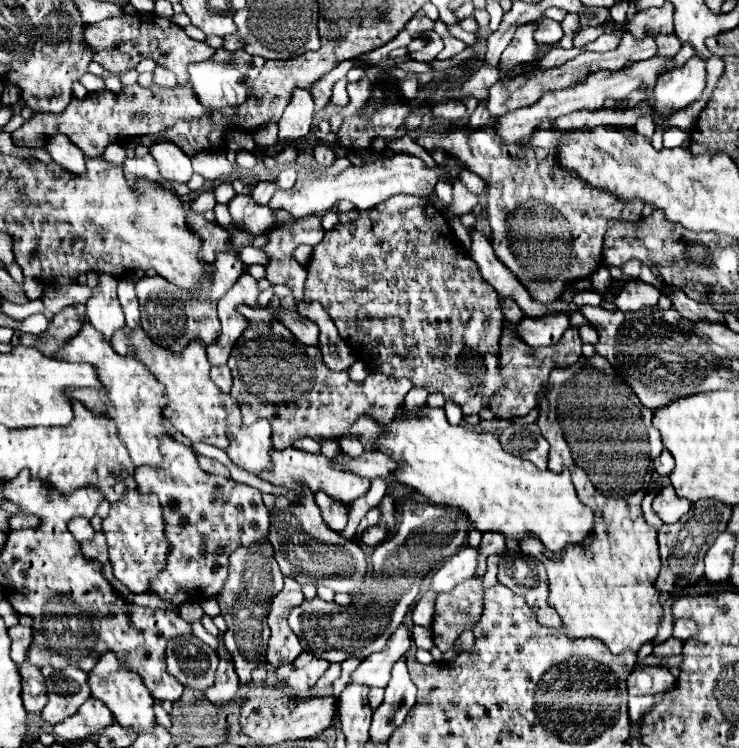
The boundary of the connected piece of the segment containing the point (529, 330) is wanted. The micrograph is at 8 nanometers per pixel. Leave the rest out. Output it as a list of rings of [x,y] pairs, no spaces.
[[[541,316],[539,320],[523,318],[517,324],[517,336],[529,346],[551,346],[569,328],[569,316]]]

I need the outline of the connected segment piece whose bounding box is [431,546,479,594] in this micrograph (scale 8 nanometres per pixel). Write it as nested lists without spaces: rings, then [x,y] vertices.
[[[469,546],[459,548],[457,554],[447,558],[435,570],[435,574],[431,578],[431,586],[433,586],[435,594],[451,592],[459,582],[463,582],[465,578],[471,578],[477,568],[477,558],[479,558],[479,550],[469,548]]]

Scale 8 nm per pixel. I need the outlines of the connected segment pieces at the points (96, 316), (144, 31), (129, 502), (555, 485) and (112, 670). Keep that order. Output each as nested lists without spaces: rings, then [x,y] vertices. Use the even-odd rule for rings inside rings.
[[[97,272],[97,278],[99,282],[87,300],[87,320],[105,336],[105,340],[111,340],[111,334],[125,326],[125,316],[117,300],[117,278],[105,272]]]
[[[121,14],[117,18],[107,18],[97,24],[87,24],[83,30],[83,40],[93,52],[93,60],[99,62],[111,74],[133,70],[143,58],[155,60],[159,66],[169,68],[179,84],[187,84],[187,66],[213,56],[213,48],[207,42],[193,40],[185,30],[167,18],[155,14]]]
[[[127,492],[121,500],[111,504],[107,518],[103,518],[103,534],[109,544],[109,560],[115,578],[131,592],[149,592],[151,580],[165,568],[169,556],[169,542],[165,538],[165,518],[157,494]]]
[[[401,404],[395,412],[391,426],[381,432],[375,450],[387,454],[397,462],[397,470],[393,472],[397,482],[415,488],[419,494],[423,494],[435,504],[459,508],[467,516],[467,520],[481,532],[497,530],[505,536],[515,536],[517,540],[525,532],[533,532],[551,552],[559,552],[569,542],[581,544],[583,536],[587,536],[593,528],[593,514],[577,498],[569,470],[563,470],[559,474],[551,470],[537,470],[533,462],[505,452],[495,434],[473,432],[465,430],[463,426],[451,426],[445,418],[443,408],[429,408],[425,404],[415,416],[403,416]]]
[[[113,652],[101,654],[101,658],[97,660],[91,674],[87,674],[87,684],[91,688],[91,694],[95,698],[99,698],[113,712],[115,720],[121,722],[123,728],[133,728],[135,732],[141,732],[141,730],[149,730],[155,726],[153,698],[151,698],[147,686],[143,684],[141,676],[137,672],[125,668],[125,664],[121,664]]]

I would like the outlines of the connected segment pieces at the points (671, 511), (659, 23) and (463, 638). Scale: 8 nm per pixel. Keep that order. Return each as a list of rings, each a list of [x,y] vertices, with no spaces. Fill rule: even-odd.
[[[667,490],[667,492],[663,492],[661,504],[659,504],[659,518],[663,522],[667,522],[667,524],[673,524],[683,514],[687,514],[689,508],[691,508],[691,502],[689,500],[681,500],[679,496],[675,496],[673,490]]]
[[[665,1],[661,8],[649,8],[643,12],[637,12],[633,18],[615,24],[615,30],[629,30],[637,40],[643,40],[647,36],[657,34],[673,34],[673,4]],[[657,14],[669,14],[669,16],[657,16]]]
[[[465,630],[455,642],[456,646],[460,648],[461,652],[471,650],[475,645],[475,638],[471,630]]]

